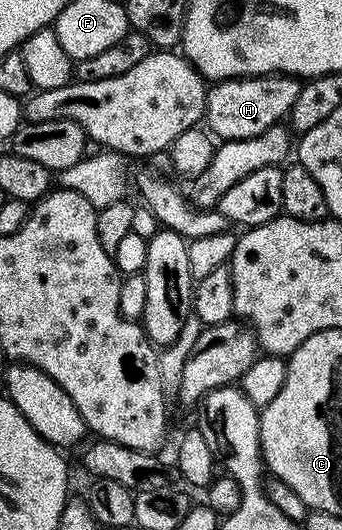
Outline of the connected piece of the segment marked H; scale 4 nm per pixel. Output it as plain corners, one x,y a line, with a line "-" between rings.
278,74
216,82
207,93
206,130
219,141
257,137
265,133
265,129
282,124
290,116
300,86
298,78
280,77

